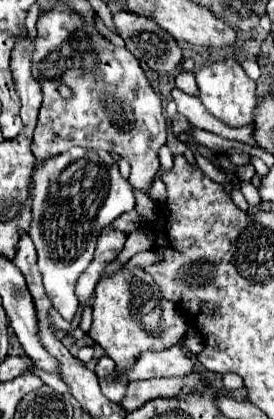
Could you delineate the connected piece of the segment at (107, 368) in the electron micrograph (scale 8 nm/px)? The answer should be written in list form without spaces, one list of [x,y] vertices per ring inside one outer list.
[[[108,355],[100,357],[98,363],[96,363],[96,373],[98,373],[98,377],[114,375],[114,373],[116,373],[116,365],[114,365],[114,361],[112,361]]]

